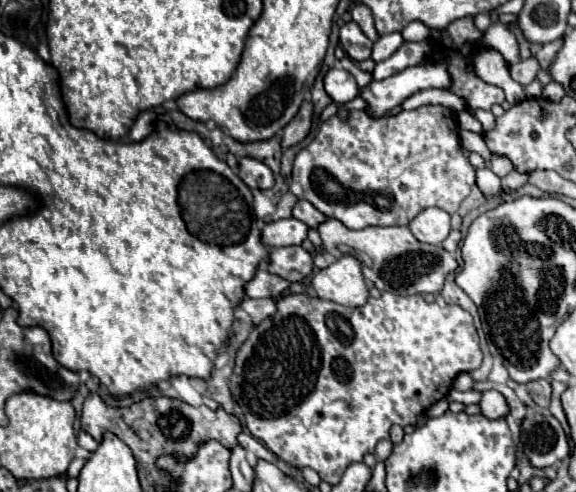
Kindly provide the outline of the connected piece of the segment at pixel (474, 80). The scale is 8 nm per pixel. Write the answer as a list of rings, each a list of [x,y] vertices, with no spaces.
[[[464,17],[464,19],[458,19],[454,23],[450,23],[446,27],[446,35],[442,35],[436,43],[434,43],[434,53],[432,53],[432,61],[442,61],[442,59],[448,59],[450,61],[450,77],[452,77],[452,85],[450,85],[450,91],[464,97],[466,103],[468,103],[468,111],[474,113],[476,109],[490,109],[494,103],[502,103],[504,101],[504,91],[496,85],[490,85],[490,83],[484,83],[482,79],[476,77],[474,73],[474,67],[472,67],[472,51],[476,51],[478,47],[472,47],[478,43],[478,39],[482,37],[482,31],[478,31],[472,23],[472,17]]]

